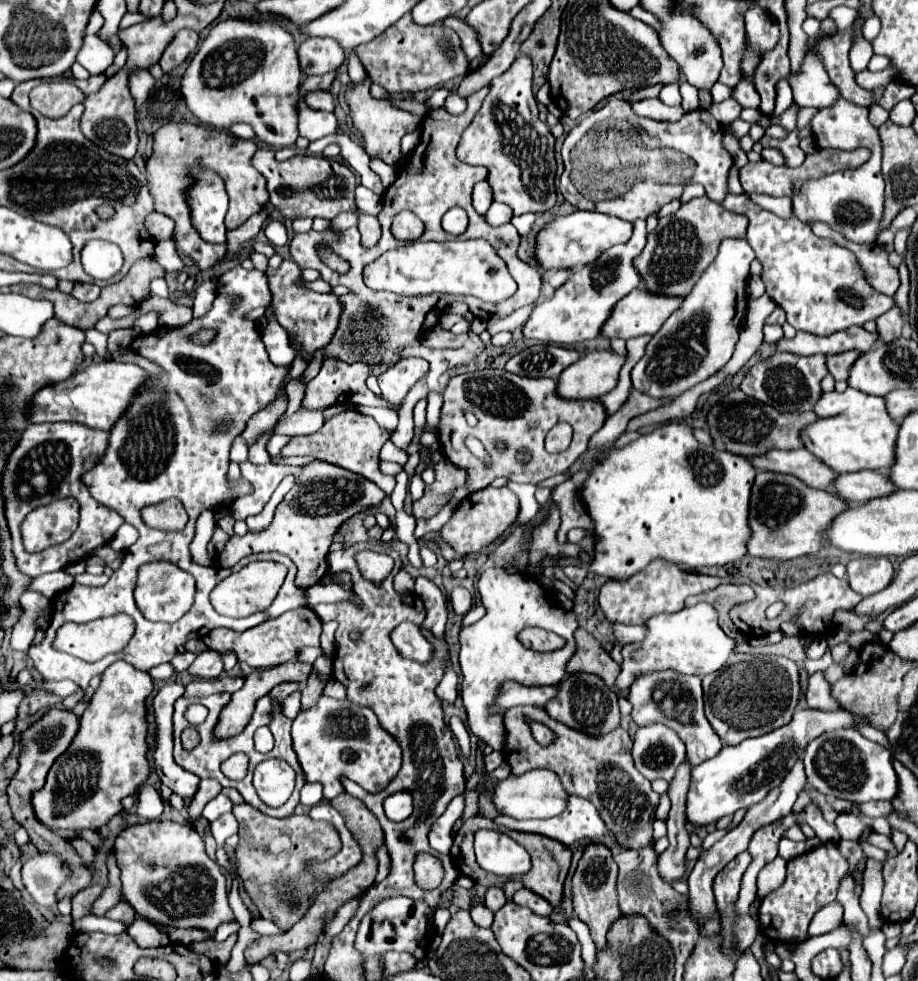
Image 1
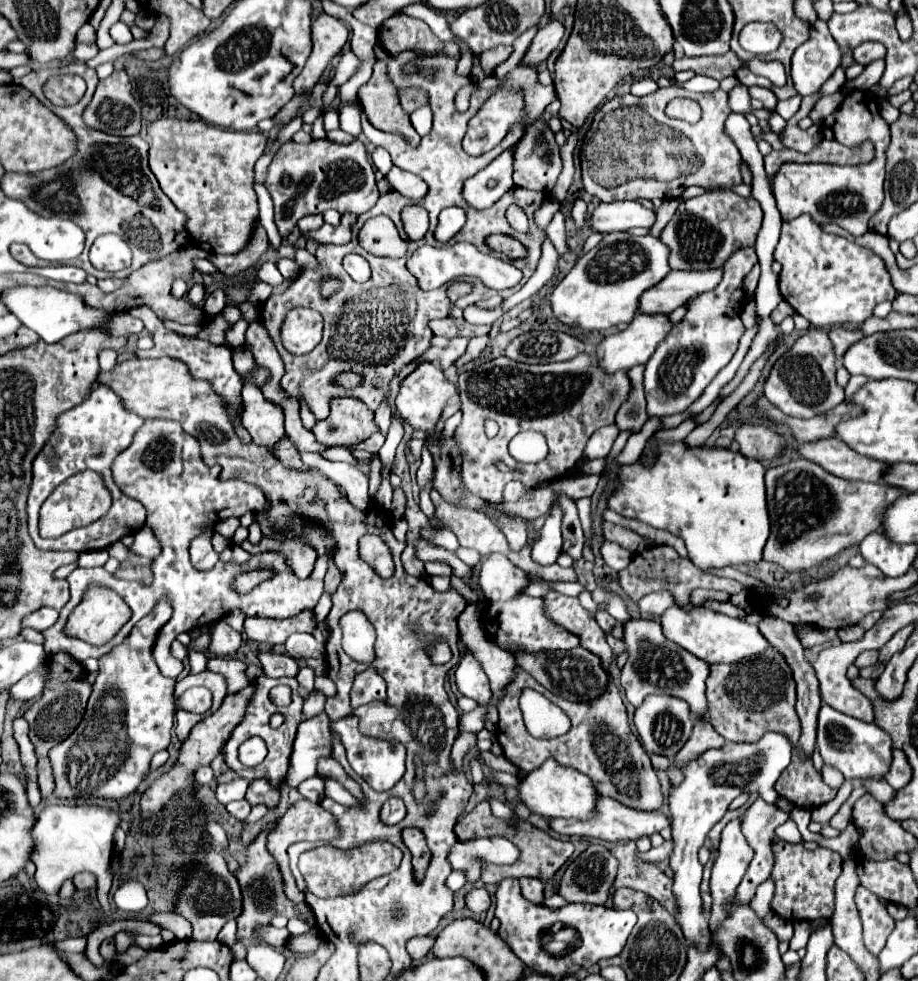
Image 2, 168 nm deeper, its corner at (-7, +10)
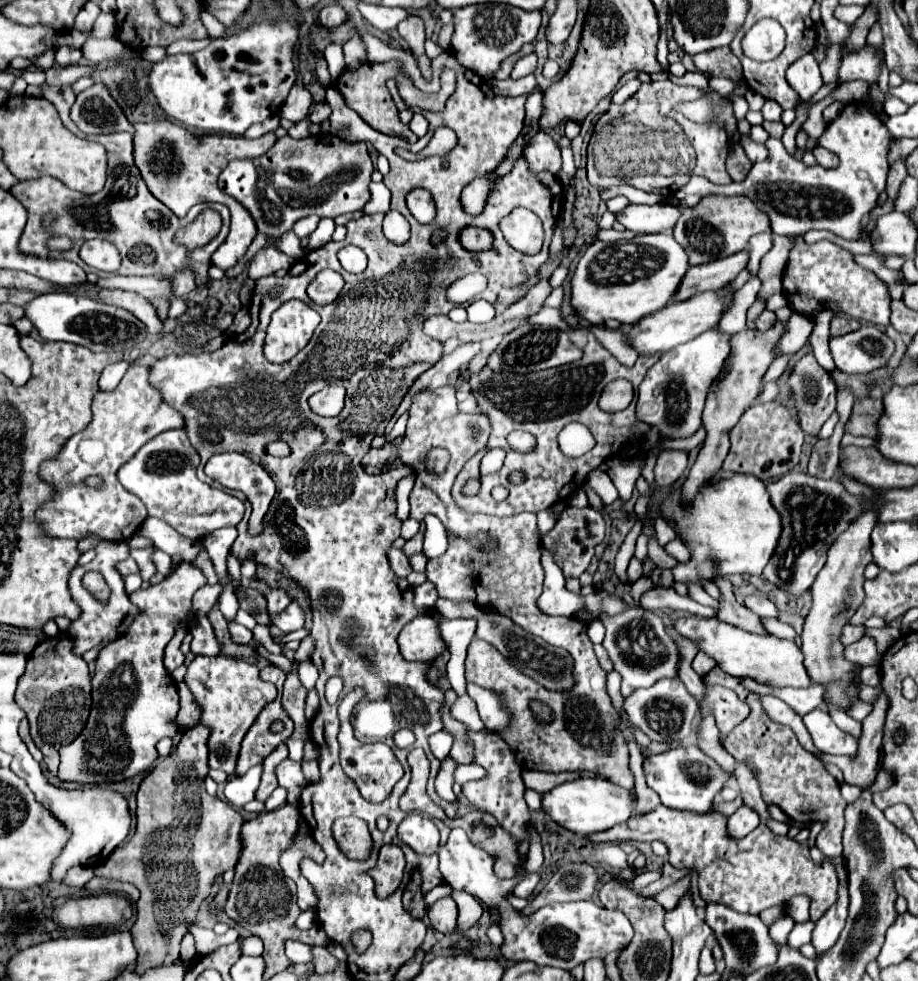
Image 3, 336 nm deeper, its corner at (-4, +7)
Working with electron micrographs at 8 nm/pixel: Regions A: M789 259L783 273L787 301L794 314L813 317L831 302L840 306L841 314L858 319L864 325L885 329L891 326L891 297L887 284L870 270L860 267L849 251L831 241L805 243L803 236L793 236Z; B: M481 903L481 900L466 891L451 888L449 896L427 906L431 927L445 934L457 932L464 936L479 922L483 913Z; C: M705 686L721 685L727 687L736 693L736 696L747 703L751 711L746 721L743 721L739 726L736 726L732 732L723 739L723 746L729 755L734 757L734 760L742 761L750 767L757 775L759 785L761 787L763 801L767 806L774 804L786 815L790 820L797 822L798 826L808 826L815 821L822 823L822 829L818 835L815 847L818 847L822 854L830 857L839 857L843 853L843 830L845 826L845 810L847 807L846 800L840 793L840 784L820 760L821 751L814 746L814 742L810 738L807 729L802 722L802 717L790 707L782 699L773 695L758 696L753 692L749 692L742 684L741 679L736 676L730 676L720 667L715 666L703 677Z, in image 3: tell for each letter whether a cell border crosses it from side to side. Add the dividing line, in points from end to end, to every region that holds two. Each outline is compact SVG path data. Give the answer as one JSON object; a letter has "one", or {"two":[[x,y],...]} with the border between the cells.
{"A":"one","B":{"two":[[449,895],[456,905],[456,923],[454,927],[456,931]]},"C":{"two":[[759,696],[763,710],[786,724],[797,740],[818,756]]}}

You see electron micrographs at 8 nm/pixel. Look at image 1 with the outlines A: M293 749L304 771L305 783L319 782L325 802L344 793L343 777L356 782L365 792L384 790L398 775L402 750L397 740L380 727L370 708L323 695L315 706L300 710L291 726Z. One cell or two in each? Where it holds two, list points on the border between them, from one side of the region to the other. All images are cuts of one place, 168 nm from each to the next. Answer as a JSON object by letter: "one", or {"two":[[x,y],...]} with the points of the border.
{"A":"one"}

